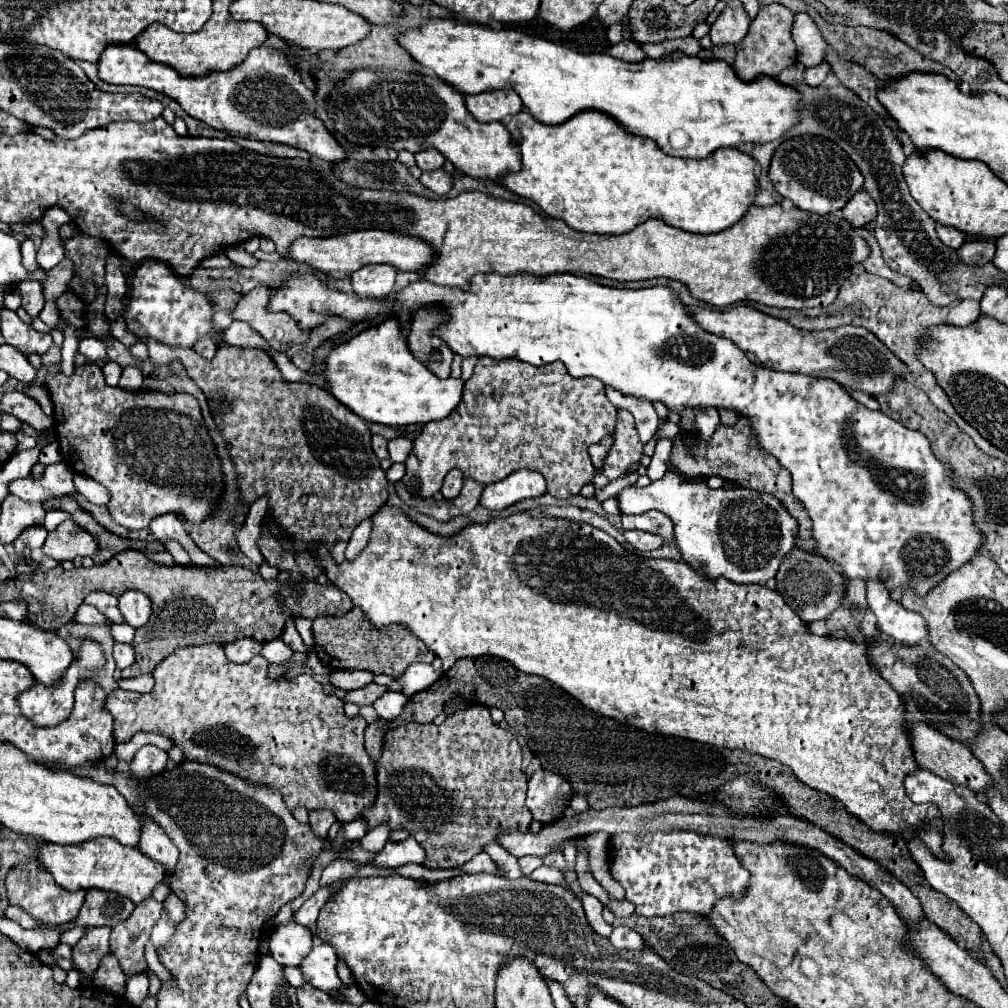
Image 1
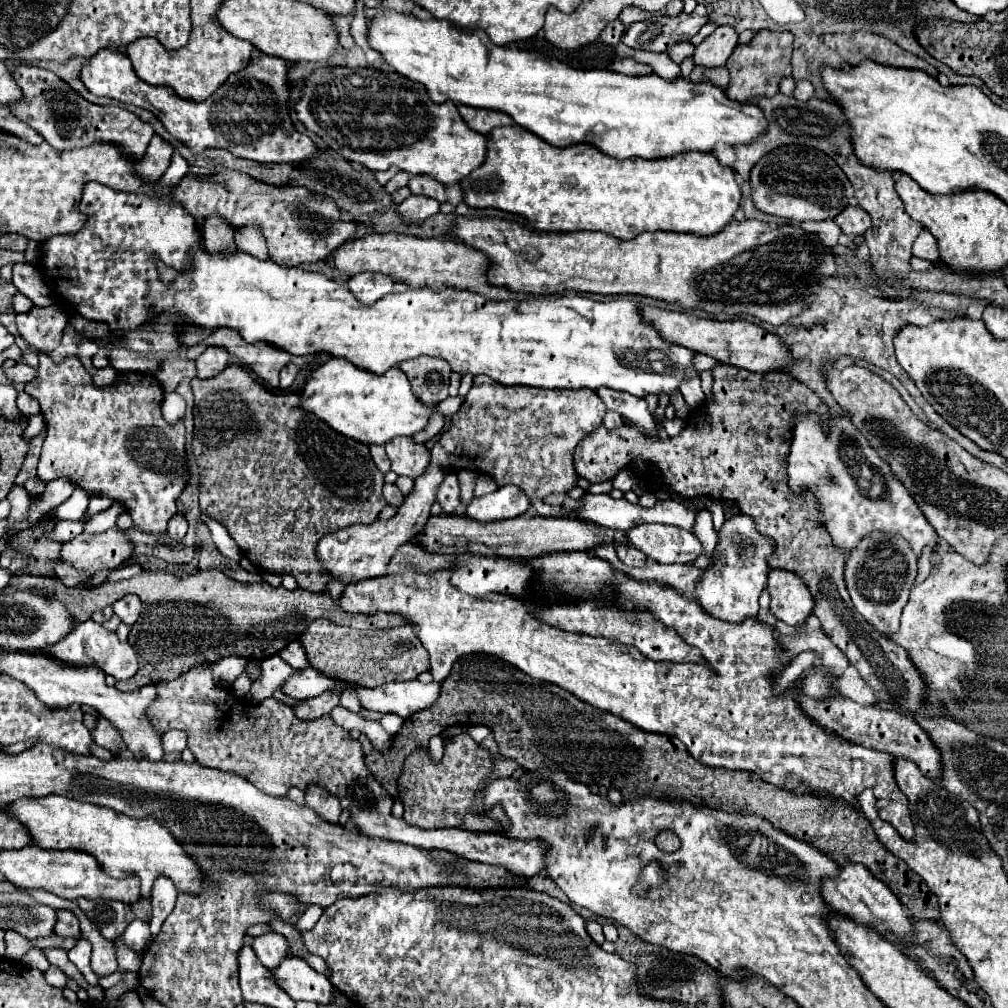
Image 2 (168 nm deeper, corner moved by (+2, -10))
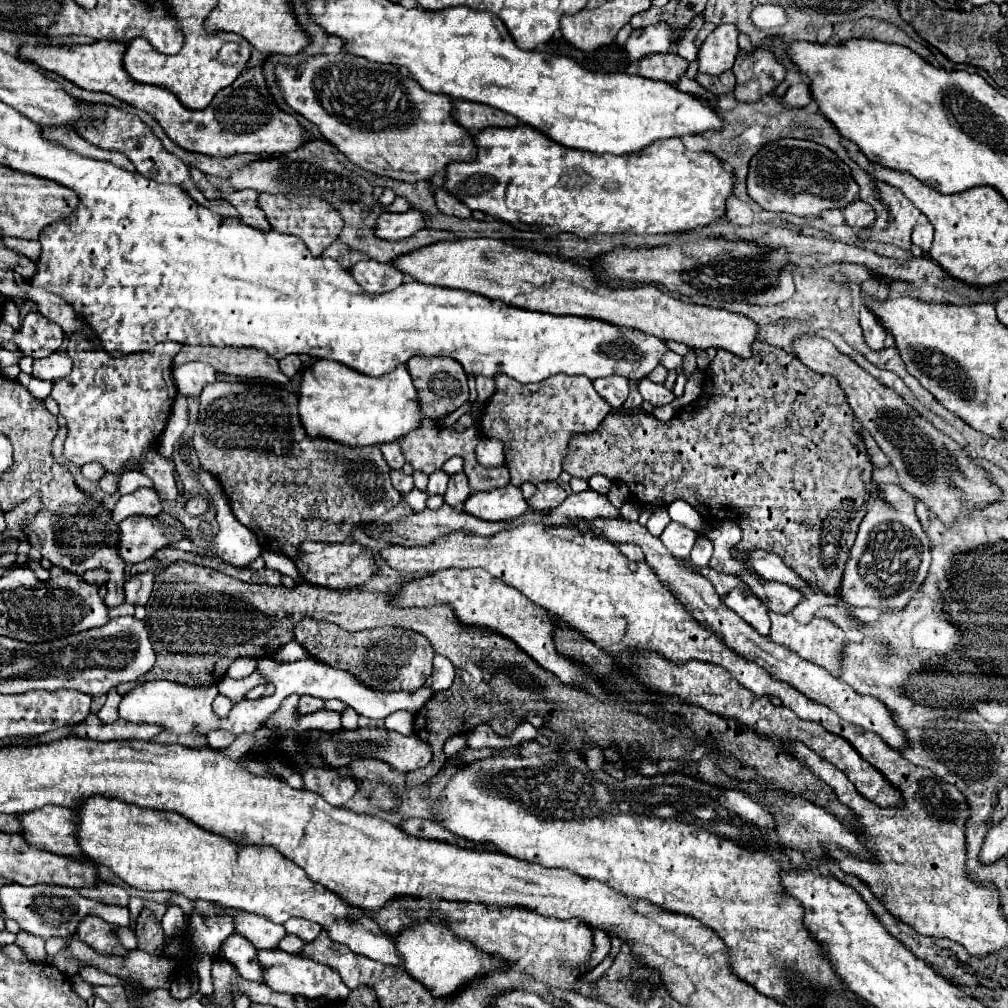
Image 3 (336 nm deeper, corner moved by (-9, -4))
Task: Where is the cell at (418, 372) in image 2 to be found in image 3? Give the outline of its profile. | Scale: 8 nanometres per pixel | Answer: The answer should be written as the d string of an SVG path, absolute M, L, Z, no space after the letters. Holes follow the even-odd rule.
M413 358L407 362L407 370L413 378L413 386L417 388L417 404L421 406L421 418L423 420L441 420L447 414L455 412L461 404L469 400L469 388L467 388L467 374L455 360L449 358Z

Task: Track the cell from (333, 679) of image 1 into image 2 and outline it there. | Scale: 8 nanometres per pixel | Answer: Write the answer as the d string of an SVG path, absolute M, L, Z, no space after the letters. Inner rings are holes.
M324 692L316 698L310 698L310 700L304 700L304 702L298 702L294 706L296 710L296 716L300 718L318 718L318 716L324 716L328 712L332 712L332 708L340 702L340 696L338 694L332 694L332 692Z

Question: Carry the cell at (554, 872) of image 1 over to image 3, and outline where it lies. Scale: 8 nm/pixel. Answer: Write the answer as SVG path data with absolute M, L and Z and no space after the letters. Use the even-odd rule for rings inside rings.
M595 930L593 934L593 952L591 952L591 960L587 962L587 970L593 970L597 964L601 964L605 960L605 956L609 954L609 948L611 948L611 938L607 932L603 930Z

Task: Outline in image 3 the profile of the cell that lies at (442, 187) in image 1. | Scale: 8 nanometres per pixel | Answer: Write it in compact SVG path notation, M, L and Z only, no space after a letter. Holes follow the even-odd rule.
M383 212L377 218L373 234L379 240L401 240L413 236L417 230L423 228L423 216L419 212L405 212L405 214L391 214Z

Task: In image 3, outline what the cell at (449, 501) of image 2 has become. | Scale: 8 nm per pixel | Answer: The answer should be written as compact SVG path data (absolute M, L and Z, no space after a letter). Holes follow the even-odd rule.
M457 472L453 476L449 476L449 484L447 484L447 492L445 492L445 502L449 506L457 506L463 504L467 500L467 496L471 494L471 488L467 484L467 476L463 472Z

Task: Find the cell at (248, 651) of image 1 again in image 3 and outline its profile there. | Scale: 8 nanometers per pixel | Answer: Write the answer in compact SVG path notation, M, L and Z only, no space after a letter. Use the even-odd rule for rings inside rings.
M249 658L235 660L235 662L229 666L229 670L227 670L227 676L229 676L229 678L235 678L235 680L239 680L239 678L245 678L245 676L253 674L253 670L255 670L255 664L257 664L257 660L249 660Z

